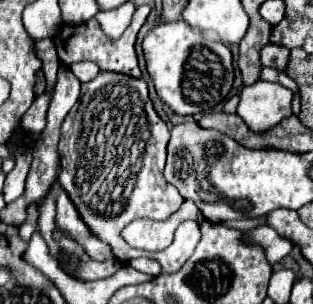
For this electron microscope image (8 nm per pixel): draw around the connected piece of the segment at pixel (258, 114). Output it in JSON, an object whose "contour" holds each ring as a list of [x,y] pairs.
{"contour":[[[254,82],[240,92],[238,116],[252,130],[268,130],[292,114],[292,90],[276,82]]]}

